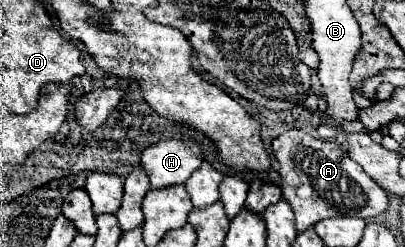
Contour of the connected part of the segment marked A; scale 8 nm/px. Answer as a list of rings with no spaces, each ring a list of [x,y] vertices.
[[[291,129],[275,137],[271,149],[275,149],[283,199],[295,211],[297,231],[305,231],[327,217],[375,217],[389,205],[387,193],[337,143]]]

